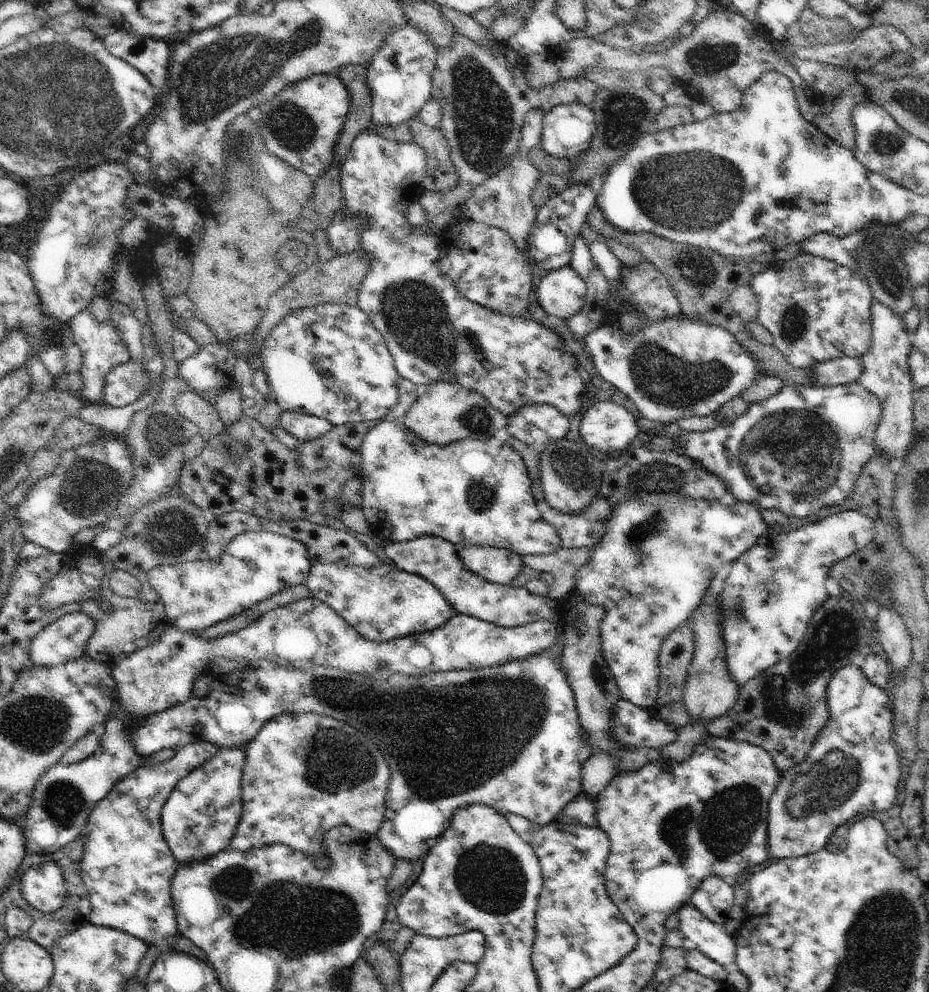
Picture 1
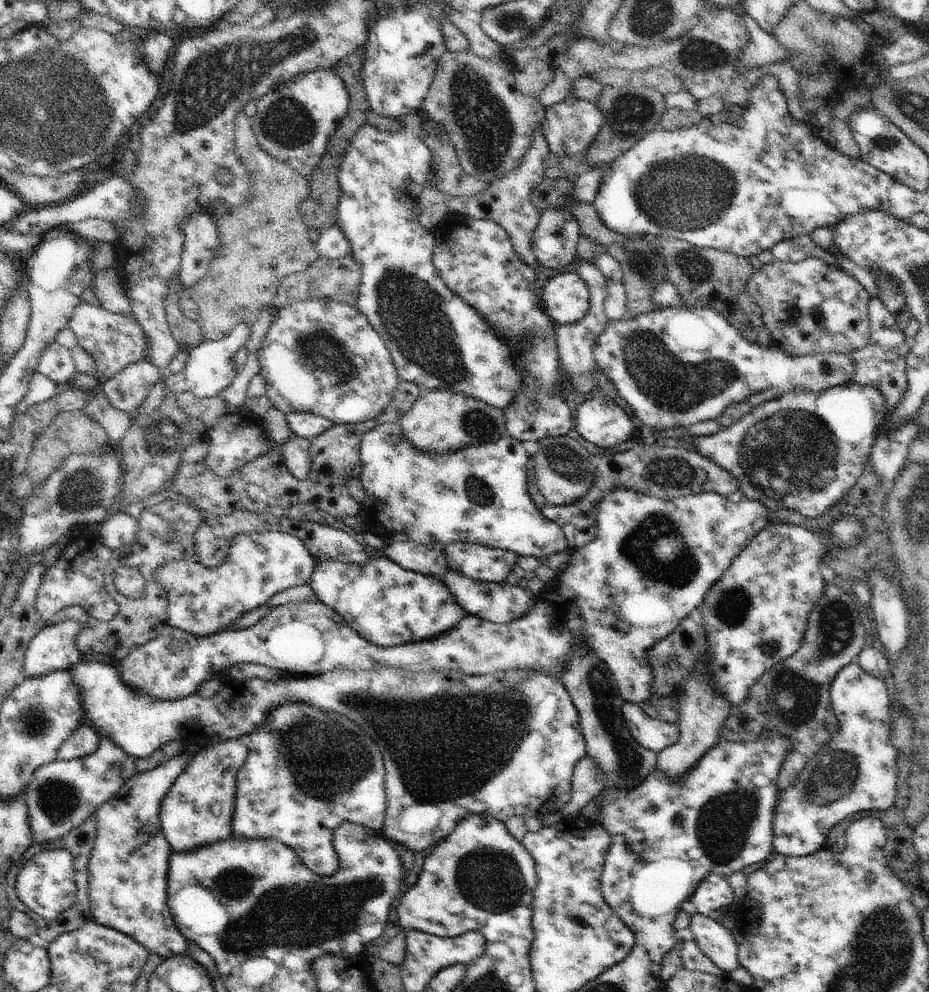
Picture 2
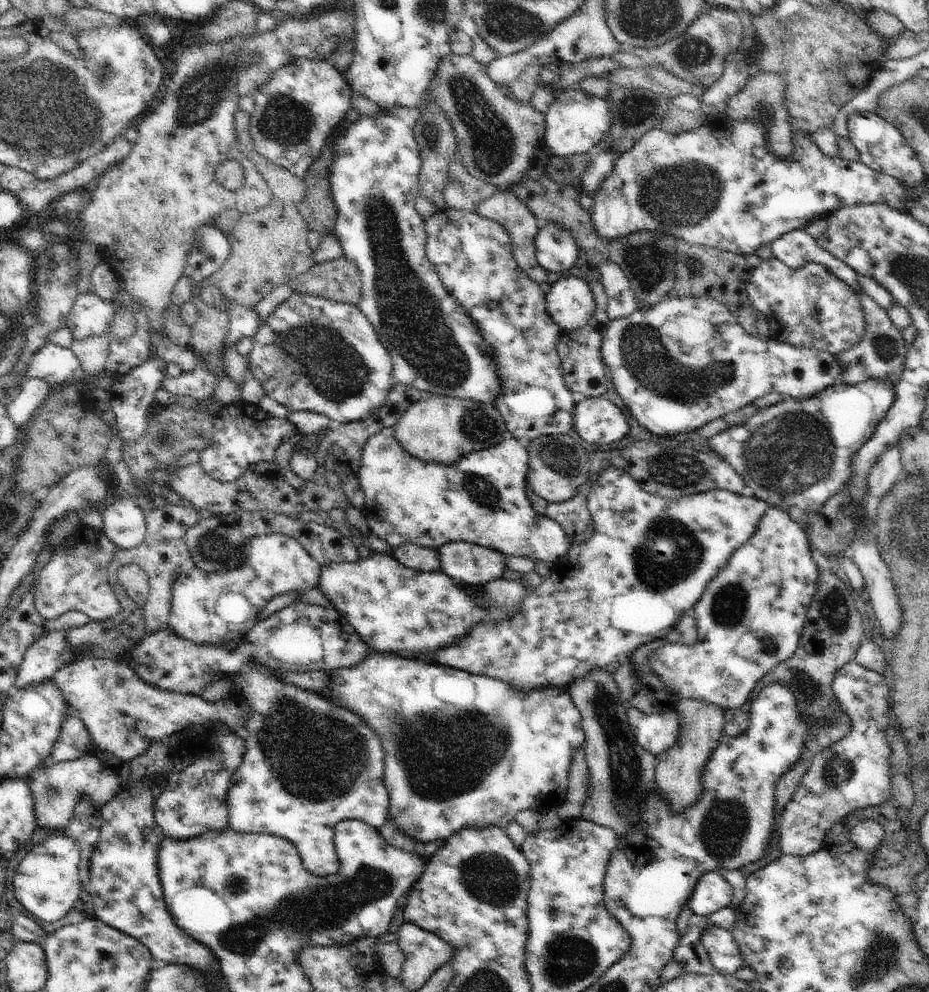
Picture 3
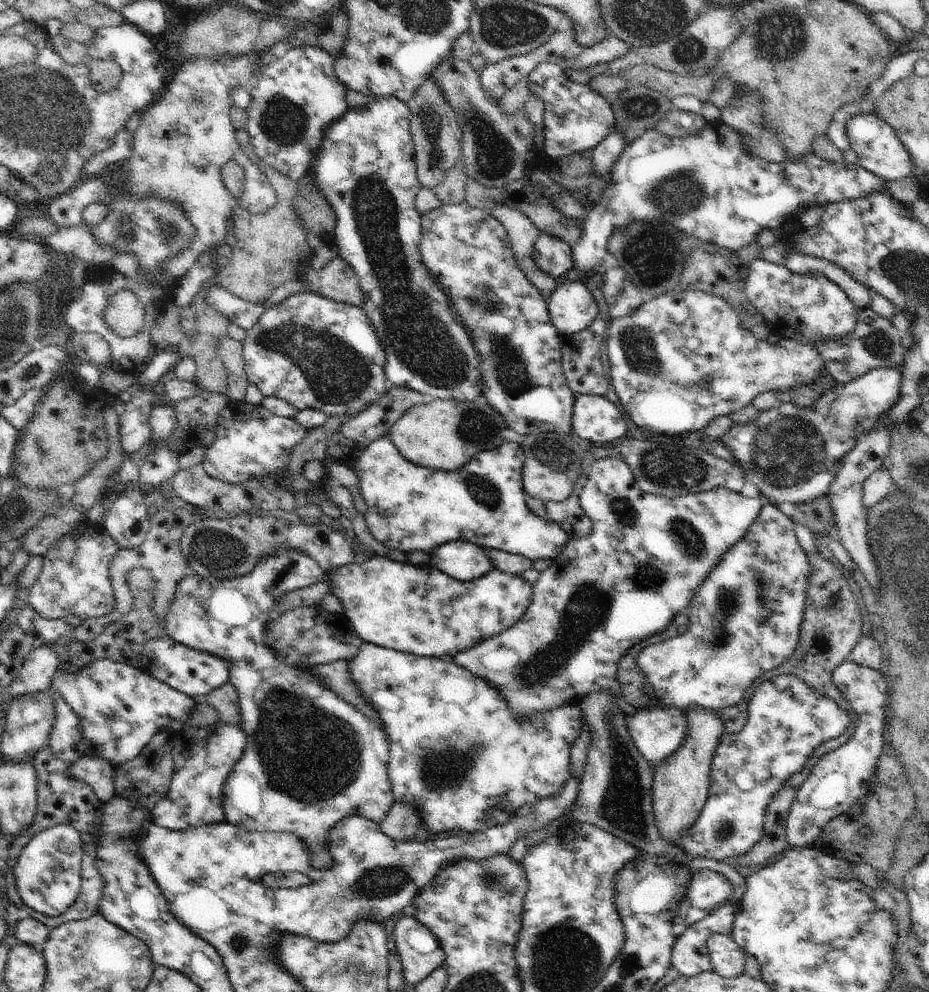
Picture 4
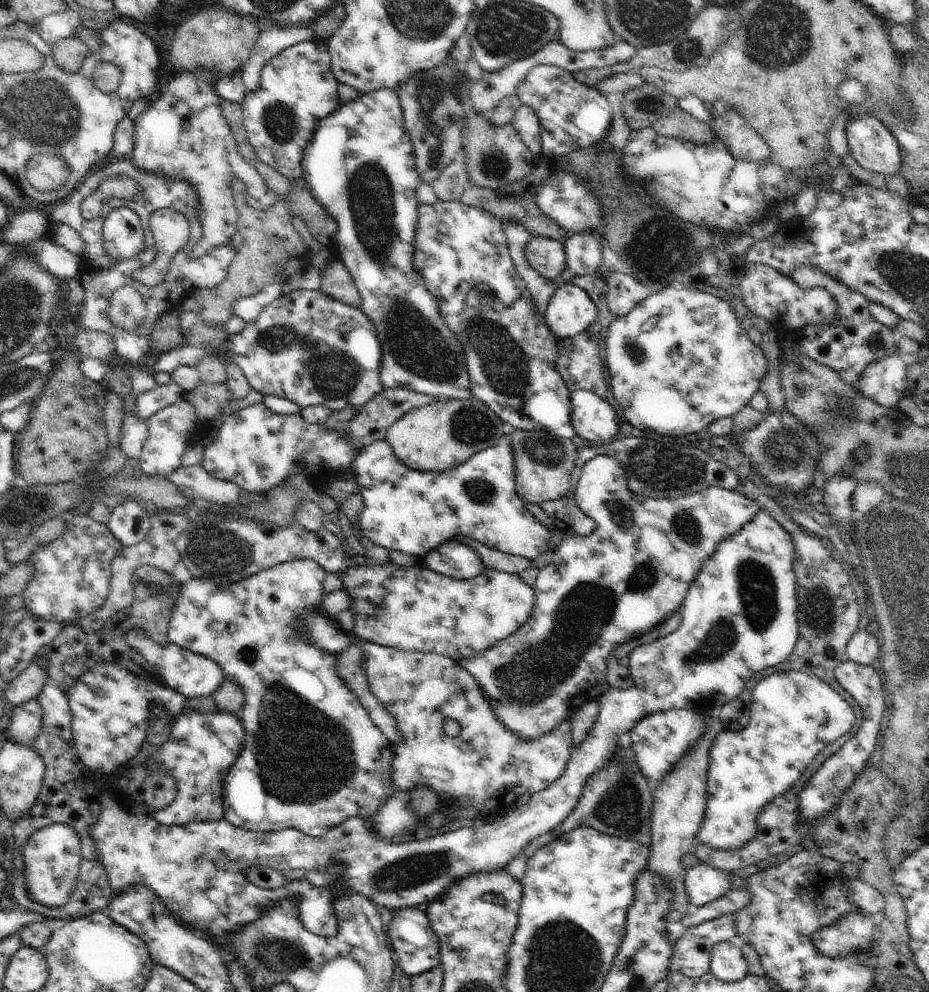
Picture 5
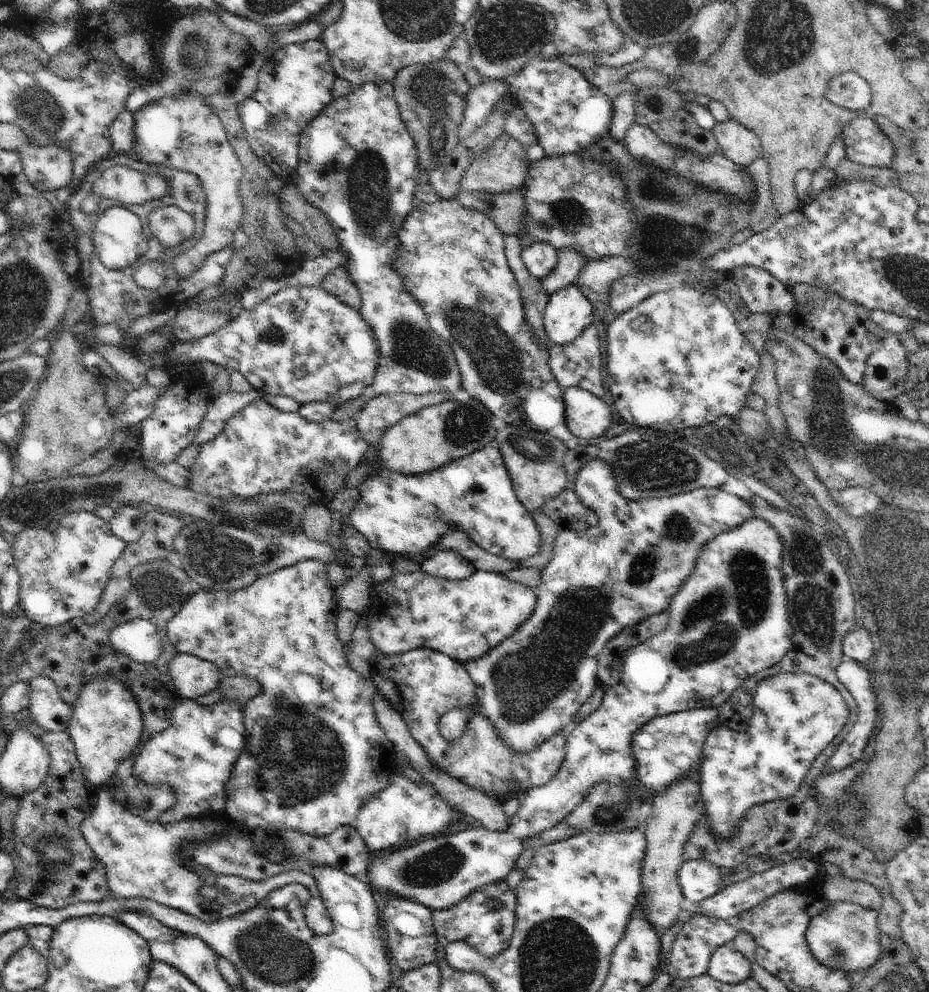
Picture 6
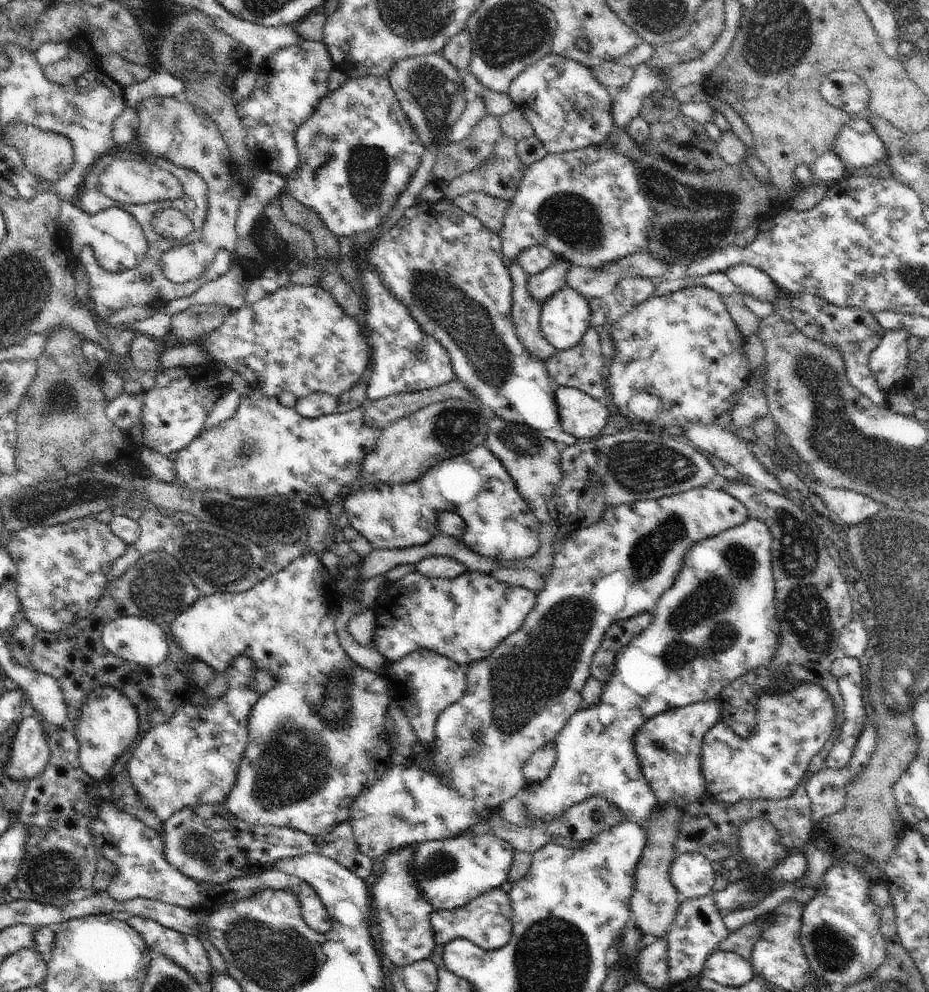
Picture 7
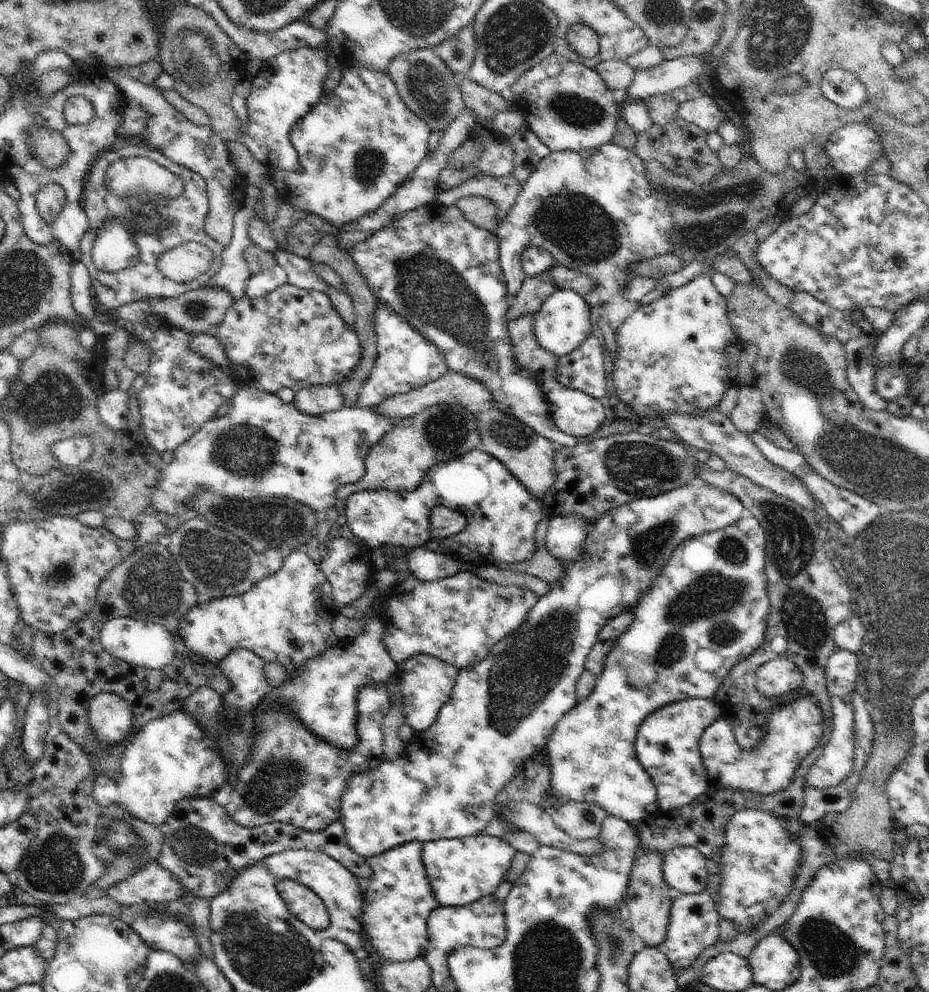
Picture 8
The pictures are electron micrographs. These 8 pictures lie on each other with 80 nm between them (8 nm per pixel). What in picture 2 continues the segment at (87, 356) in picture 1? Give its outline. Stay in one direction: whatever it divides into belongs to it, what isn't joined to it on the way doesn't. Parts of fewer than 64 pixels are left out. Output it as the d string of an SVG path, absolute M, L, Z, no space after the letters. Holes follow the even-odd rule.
M82 302L77 306L74 316L66 326L74 332L77 345L81 346L95 359L97 367L93 372L100 383L110 380L123 367L147 358L149 344L145 342L146 334L136 320L108 312L104 307L95 307Z

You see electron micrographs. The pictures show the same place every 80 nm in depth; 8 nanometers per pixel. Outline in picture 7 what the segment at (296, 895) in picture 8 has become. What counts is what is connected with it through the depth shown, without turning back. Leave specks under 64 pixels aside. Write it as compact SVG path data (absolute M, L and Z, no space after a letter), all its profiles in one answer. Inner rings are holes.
M101 800L101 807L97 817L93 818L93 821L89 824L89 831L93 838L93 844L97 846L97 854L100 857L108 859L114 863L115 877L112 882L107 886L106 895L119 901L125 901L126 899L135 899L138 897L159 900L160 902L176 905L189 911L194 911L198 906L207 908L207 911L212 914L216 907L224 903L237 903L241 899L249 899L254 897L259 891L266 889L292 889L301 902L302 916L306 924L319 933L326 934L332 930L333 924L331 919L327 917L327 913L323 902L317 895L317 892L310 888L306 881L303 881L300 877L289 875L284 871L272 870L265 872L261 875L252 875L250 877L233 878L224 884L210 883L207 886L206 883L195 881L193 878L186 876L176 868L165 855L165 833L164 837L153 828L150 828L147 824L144 824L138 817L120 810L113 802L113 800L107 801Z

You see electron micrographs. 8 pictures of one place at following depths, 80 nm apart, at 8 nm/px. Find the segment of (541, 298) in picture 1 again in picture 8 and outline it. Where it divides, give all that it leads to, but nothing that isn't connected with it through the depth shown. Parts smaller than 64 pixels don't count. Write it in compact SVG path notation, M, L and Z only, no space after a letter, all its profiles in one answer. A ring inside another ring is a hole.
M556 289L536 313L534 328L538 342L544 349L554 353L558 358L570 354L578 348L591 332L589 310L591 306L586 299L572 289Z

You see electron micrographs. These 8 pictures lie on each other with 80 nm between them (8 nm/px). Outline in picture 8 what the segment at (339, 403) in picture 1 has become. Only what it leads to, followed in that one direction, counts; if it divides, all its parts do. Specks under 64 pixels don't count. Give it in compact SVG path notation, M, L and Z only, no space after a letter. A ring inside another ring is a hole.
M288 282L275 288L270 294L265 297L248 298L244 295L239 301L234 302L234 304L229 308L226 313L224 320L216 327L212 332L216 340L224 347L224 352L228 360L232 362L232 367L234 371L234 376L238 377L244 385L248 385L265 393L277 393L280 389L289 388L295 393L301 391L302 389L311 386L340 386L341 382L346 380L353 370L359 365L361 361L361 354L363 350L361 349L361 342L356 334L354 328L352 328L341 316L338 314L336 308L334 308L333 302L330 297L325 292L317 291L316 289L300 288L290 284Z

